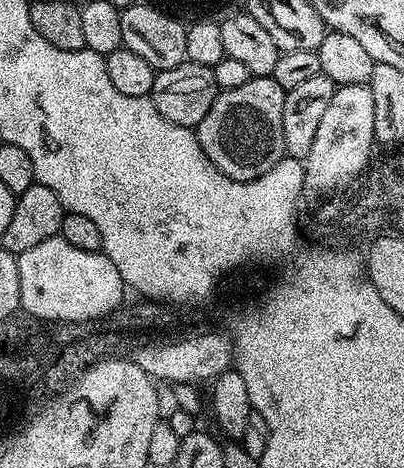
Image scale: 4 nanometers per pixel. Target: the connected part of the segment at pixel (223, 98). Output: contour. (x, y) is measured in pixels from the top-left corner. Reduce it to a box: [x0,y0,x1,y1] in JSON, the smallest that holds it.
[194,77,286,181]

